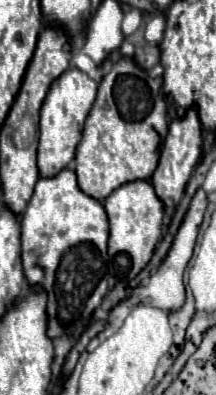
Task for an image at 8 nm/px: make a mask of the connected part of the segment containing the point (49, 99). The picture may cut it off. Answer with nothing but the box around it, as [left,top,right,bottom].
[38,68,98,178]

